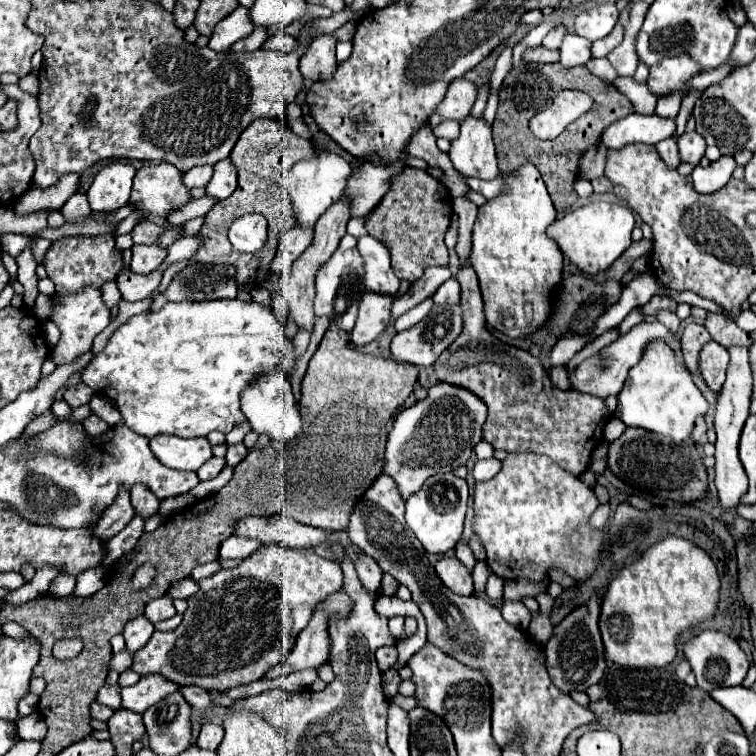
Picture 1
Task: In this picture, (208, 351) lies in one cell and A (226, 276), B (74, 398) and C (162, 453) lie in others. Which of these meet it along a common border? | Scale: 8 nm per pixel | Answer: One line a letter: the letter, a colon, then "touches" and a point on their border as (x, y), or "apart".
A: touches (193, 301)
B: touches (88, 386)
C: touches (178, 435)

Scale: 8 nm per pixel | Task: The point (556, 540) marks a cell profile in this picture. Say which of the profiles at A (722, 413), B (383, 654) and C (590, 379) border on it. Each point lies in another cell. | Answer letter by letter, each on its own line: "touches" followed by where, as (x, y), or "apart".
A: apart
B: apart
C: apart

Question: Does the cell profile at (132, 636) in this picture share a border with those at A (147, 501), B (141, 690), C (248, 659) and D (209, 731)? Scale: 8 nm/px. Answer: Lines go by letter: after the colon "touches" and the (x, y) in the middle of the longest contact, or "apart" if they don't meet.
A: apart
B: apart
C: touches (145, 644)
D: apart

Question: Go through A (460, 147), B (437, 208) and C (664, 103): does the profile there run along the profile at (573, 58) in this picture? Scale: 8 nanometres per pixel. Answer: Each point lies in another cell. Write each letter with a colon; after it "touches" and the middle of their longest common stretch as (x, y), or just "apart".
A: apart
B: apart
C: apart

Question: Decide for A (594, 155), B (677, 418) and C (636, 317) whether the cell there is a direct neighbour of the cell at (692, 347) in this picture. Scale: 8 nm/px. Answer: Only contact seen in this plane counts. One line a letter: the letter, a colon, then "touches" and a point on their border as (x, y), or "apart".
A: apart
B: touches (685, 365)
C: apart

